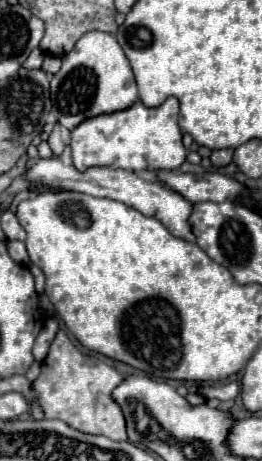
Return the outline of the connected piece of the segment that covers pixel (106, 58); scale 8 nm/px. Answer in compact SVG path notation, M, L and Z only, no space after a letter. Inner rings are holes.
M86 32L62 58L62 68L52 76L50 86L52 112L68 130L74 130L82 120L126 110L138 100L138 88L130 62L116 38L106 32Z

